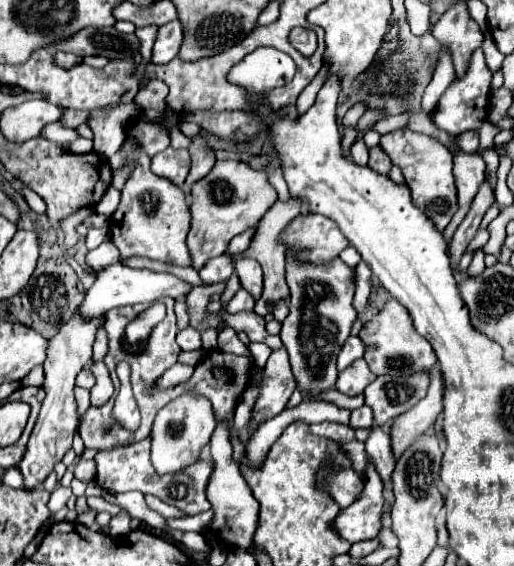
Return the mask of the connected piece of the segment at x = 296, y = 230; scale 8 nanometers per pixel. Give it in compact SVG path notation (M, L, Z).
M300 214L300 218L294 218L286 232L282 232L280 242L302 262L332 262L348 248L348 240L338 230L338 224L320 214Z

